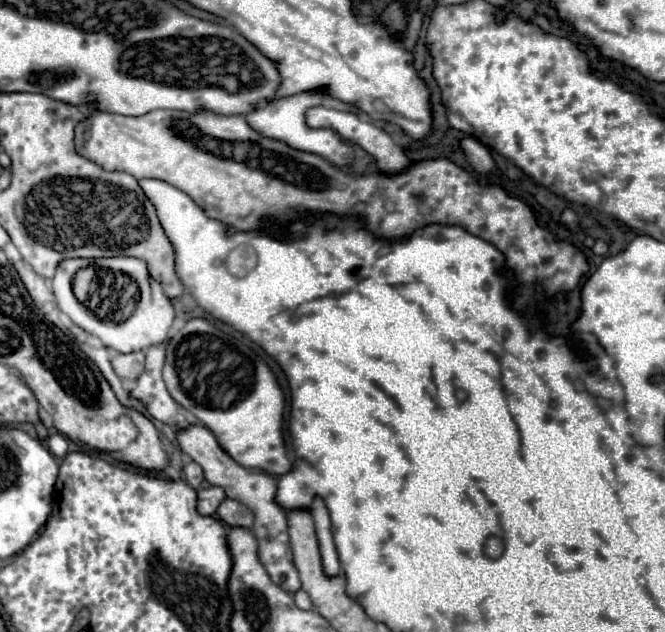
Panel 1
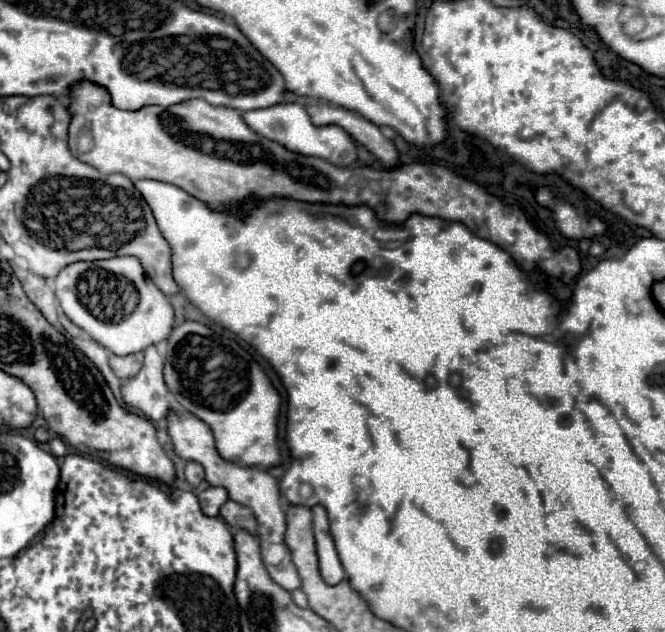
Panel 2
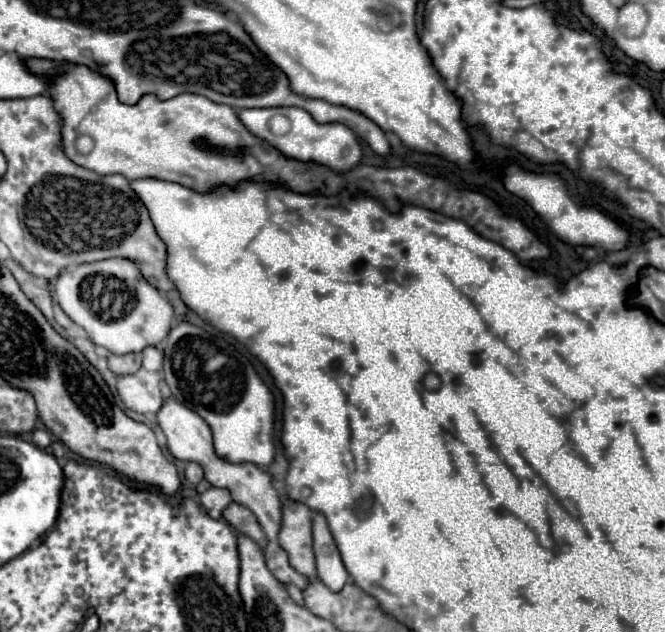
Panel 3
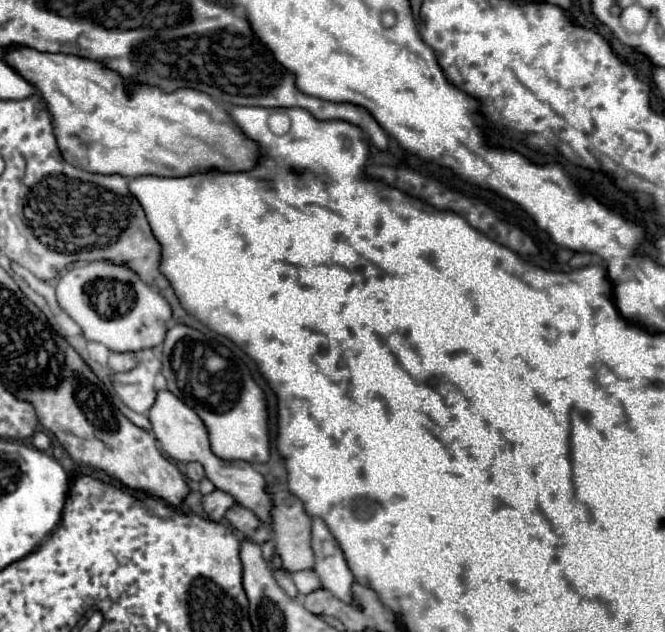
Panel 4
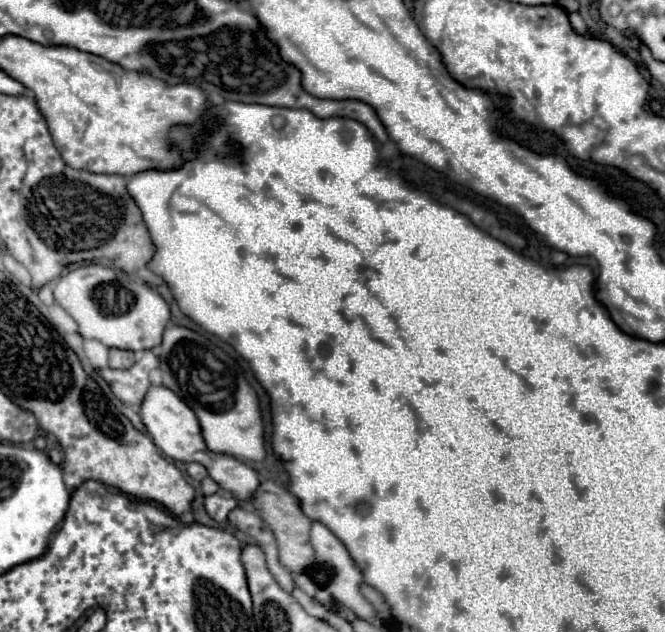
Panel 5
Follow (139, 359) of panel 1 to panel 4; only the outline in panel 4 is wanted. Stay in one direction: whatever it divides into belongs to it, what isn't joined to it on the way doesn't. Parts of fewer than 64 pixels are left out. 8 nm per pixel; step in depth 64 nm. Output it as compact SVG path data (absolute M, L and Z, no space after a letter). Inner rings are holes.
M110 352L108 366L112 368L112 372L128 372L130 368L134 368L134 364L138 364L134 352Z

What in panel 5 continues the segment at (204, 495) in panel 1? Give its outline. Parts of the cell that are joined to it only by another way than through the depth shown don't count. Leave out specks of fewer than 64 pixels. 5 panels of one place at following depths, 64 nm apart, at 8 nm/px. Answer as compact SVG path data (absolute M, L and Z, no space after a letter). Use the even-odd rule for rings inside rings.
M212 494L212 496L206 496L204 506L206 506L206 512L210 514L212 520L216 520L216 522L224 522L224 520L228 518L230 510L234 510L234 508L238 506L238 500L232 498L232 496Z

